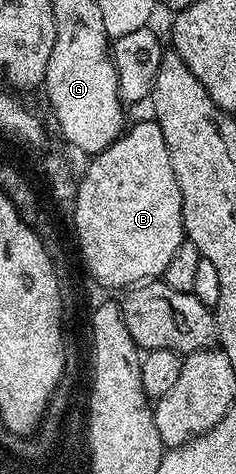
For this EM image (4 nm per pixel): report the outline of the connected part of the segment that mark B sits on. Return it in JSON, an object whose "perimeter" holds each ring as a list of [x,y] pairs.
{"perimeter":[[[155,119],[140,120],[136,125],[129,127],[127,131],[120,135],[106,150],[95,153],[88,164],[88,169],[84,172],[84,177],[79,177],[74,188],[74,207],[70,213],[72,224],[76,227],[76,240],[80,243],[80,256],[84,259],[84,264],[88,267],[88,272],[104,288],[127,289],[141,282],[147,282],[163,277],[166,265],[170,258],[174,258],[174,253],[178,250],[180,243],[186,239],[184,234],[184,219],[182,218],[182,190],[178,190],[178,178],[174,178],[174,166],[170,166],[170,150],[166,150],[166,138],[162,138],[162,130]]]}

